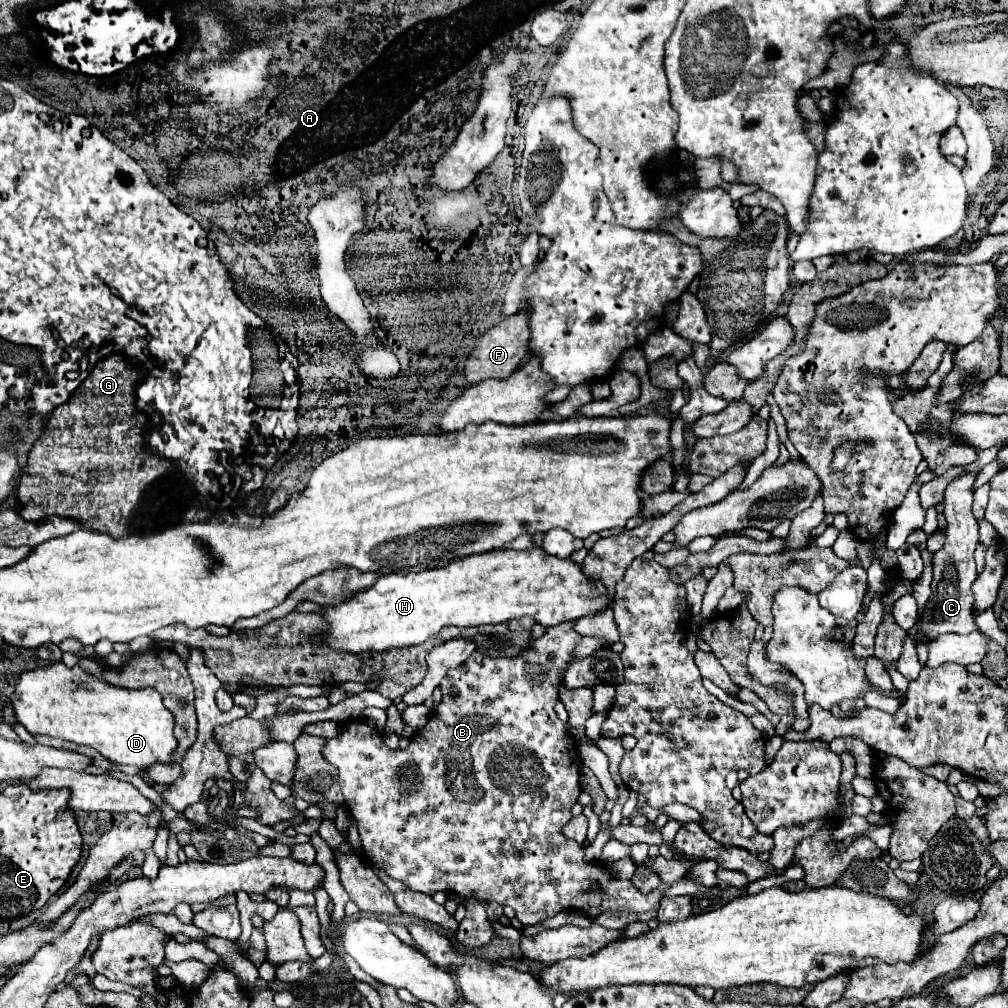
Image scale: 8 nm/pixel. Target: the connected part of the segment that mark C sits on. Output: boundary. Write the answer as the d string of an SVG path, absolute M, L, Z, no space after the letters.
M962 474L954 482L948 484L944 494L944 516L946 516L946 544L938 550L932 558L934 562L934 580L932 580L932 594L924 606L920 622L908 630L908 636L918 642L918 634L926 634L928 642L940 634L970 634L978 630L972 606L972 584L978 576L974 550L978 544L978 520L972 514L972 484L976 474Z

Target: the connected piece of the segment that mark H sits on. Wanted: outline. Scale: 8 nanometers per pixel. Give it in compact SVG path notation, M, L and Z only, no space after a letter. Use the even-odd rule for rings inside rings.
M542 548L532 550L492 550L478 556L458 558L448 566L424 570L418 574L388 574L380 576L376 584L364 592L356 592L348 602L326 606L324 618L330 624L326 634L314 636L316 642L326 640L330 648L346 652L364 652L364 650L388 650L404 648L412 644L422 644L428 636L438 634L444 626L482 626L482 624L500 624L512 618L530 616L534 622L544 628L556 626L568 620L578 620L582 616L600 614L612 606L608 590L598 582L584 576L582 566L572 558L560 560L546 554Z

